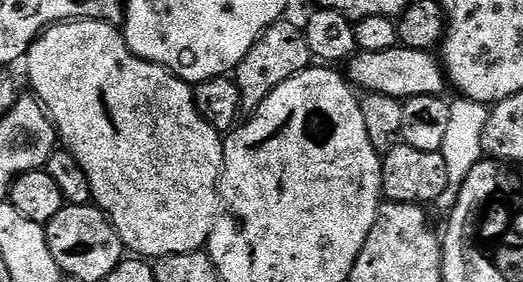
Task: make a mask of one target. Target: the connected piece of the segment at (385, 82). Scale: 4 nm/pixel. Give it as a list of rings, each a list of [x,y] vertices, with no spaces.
[[[399,44],[386,48],[386,52],[362,50],[353,54],[346,63],[346,77],[357,91],[401,100],[414,96],[440,96],[446,87],[446,71],[429,51],[411,50]]]

